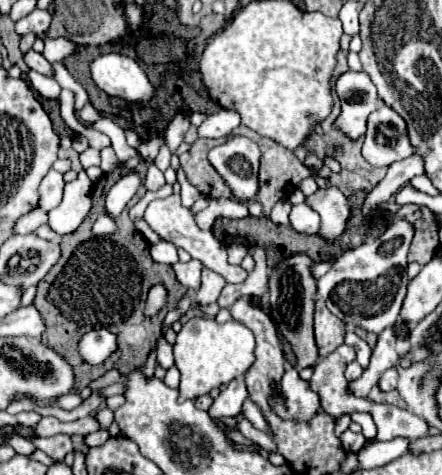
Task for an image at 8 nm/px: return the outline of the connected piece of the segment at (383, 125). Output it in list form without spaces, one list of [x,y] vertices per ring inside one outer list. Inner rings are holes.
[[[380,105],[368,117],[362,155],[370,165],[384,167],[396,159],[406,159],[414,153],[408,139],[406,121],[388,105]]]

